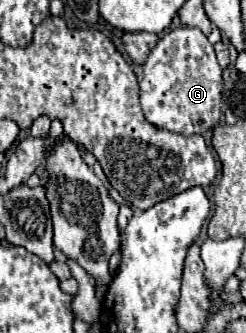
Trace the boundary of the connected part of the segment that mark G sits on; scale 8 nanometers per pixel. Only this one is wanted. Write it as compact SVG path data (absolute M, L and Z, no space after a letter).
M178 27L168 31L158 45L148 55L144 63L144 79L140 81L140 107L148 123L178 133L178 135L202 135L210 131L220 121L220 103L222 103L222 69L218 65L212 43L200 29Z

